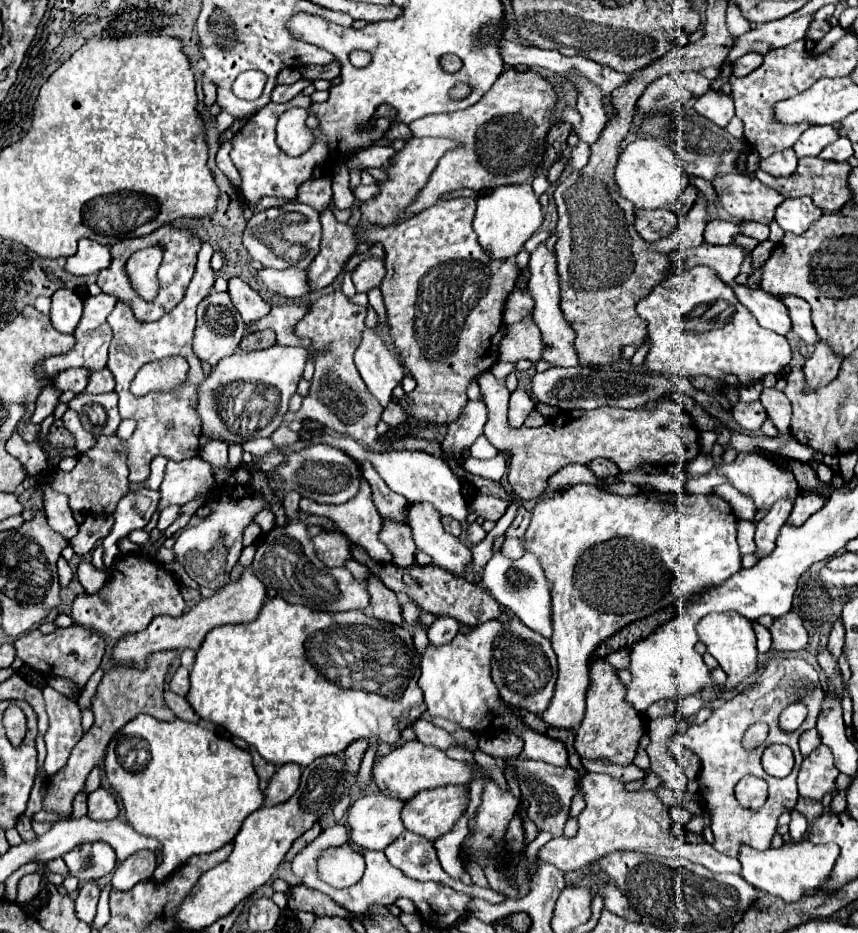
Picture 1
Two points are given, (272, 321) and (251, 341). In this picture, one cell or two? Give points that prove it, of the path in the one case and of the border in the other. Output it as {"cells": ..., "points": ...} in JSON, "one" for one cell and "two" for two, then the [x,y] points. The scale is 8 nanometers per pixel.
{"cells":"two","points":[[247,331],[249,333],[254,333],[259,332],[260,330],[269,329],[273,331],[273,333],[276,333],[276,343]]}

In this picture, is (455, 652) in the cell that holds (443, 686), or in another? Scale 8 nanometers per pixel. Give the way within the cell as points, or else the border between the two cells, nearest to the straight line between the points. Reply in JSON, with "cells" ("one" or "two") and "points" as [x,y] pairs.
{"cells":"one","points":[[452,669]]}

